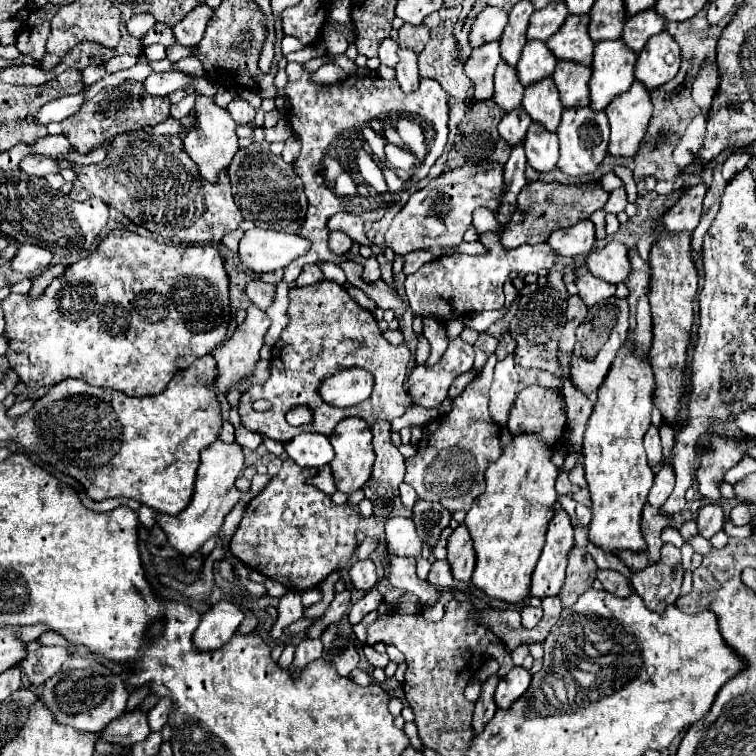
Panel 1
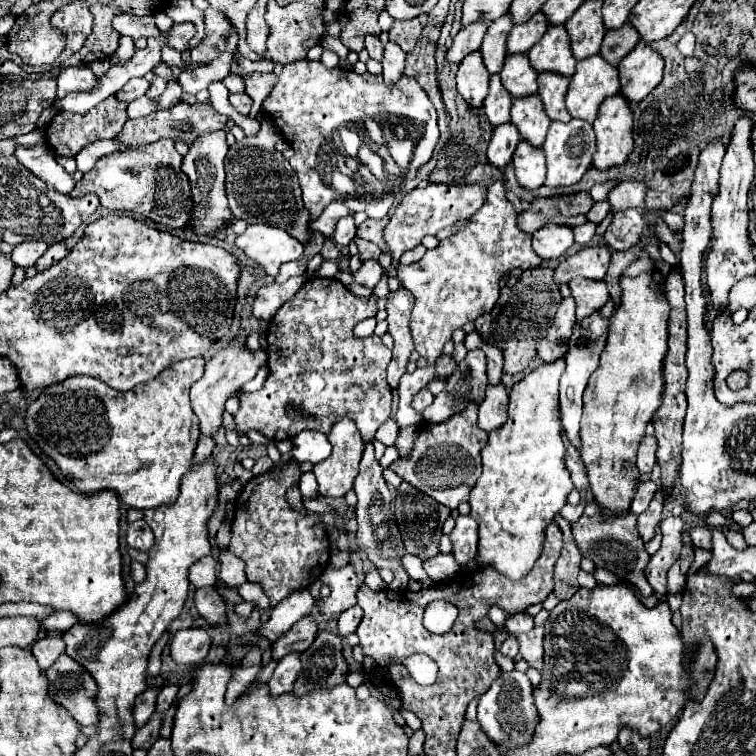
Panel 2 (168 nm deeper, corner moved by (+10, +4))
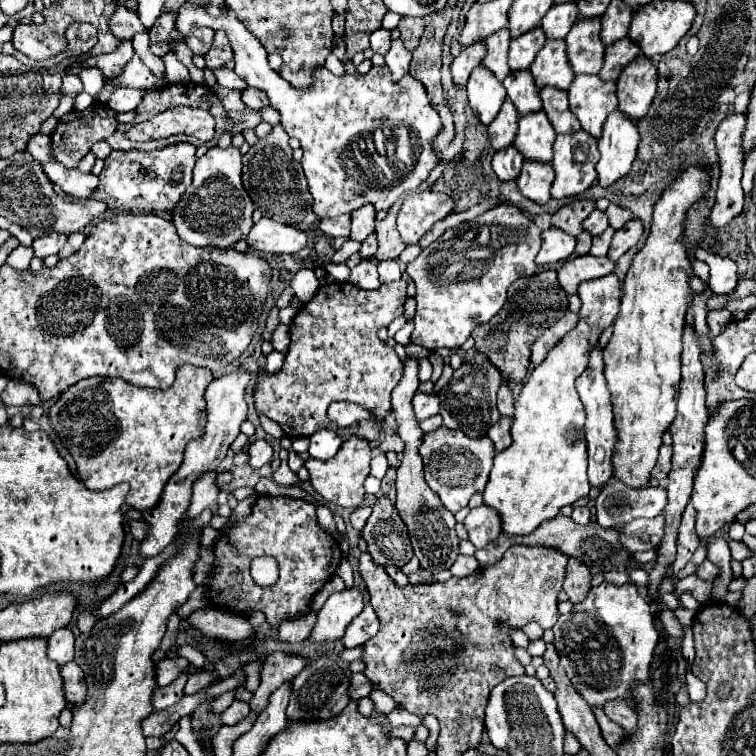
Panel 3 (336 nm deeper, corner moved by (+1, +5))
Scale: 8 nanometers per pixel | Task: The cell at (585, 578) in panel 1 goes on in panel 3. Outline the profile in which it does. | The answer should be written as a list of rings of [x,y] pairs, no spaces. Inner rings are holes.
[[[569,558],[563,590],[573,604],[581,602],[591,590],[591,570],[583,562],[577,562],[577,558]]]

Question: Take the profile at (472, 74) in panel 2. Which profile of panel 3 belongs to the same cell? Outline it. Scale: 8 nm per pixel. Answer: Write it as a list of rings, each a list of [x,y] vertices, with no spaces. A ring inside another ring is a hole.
[[[477,66],[477,70],[473,70],[473,74],[469,76],[467,96],[469,106],[473,108],[477,118],[489,124],[497,116],[507,94],[503,84],[497,82],[497,78],[493,78],[493,74],[485,70],[485,66]]]

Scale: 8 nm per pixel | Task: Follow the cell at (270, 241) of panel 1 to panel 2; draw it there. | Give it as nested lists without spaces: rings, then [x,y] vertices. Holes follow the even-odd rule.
[[[248,225],[248,229],[236,237],[236,247],[274,277],[278,275],[282,263],[298,259],[302,255],[300,241],[290,237],[286,231],[270,225]]]

